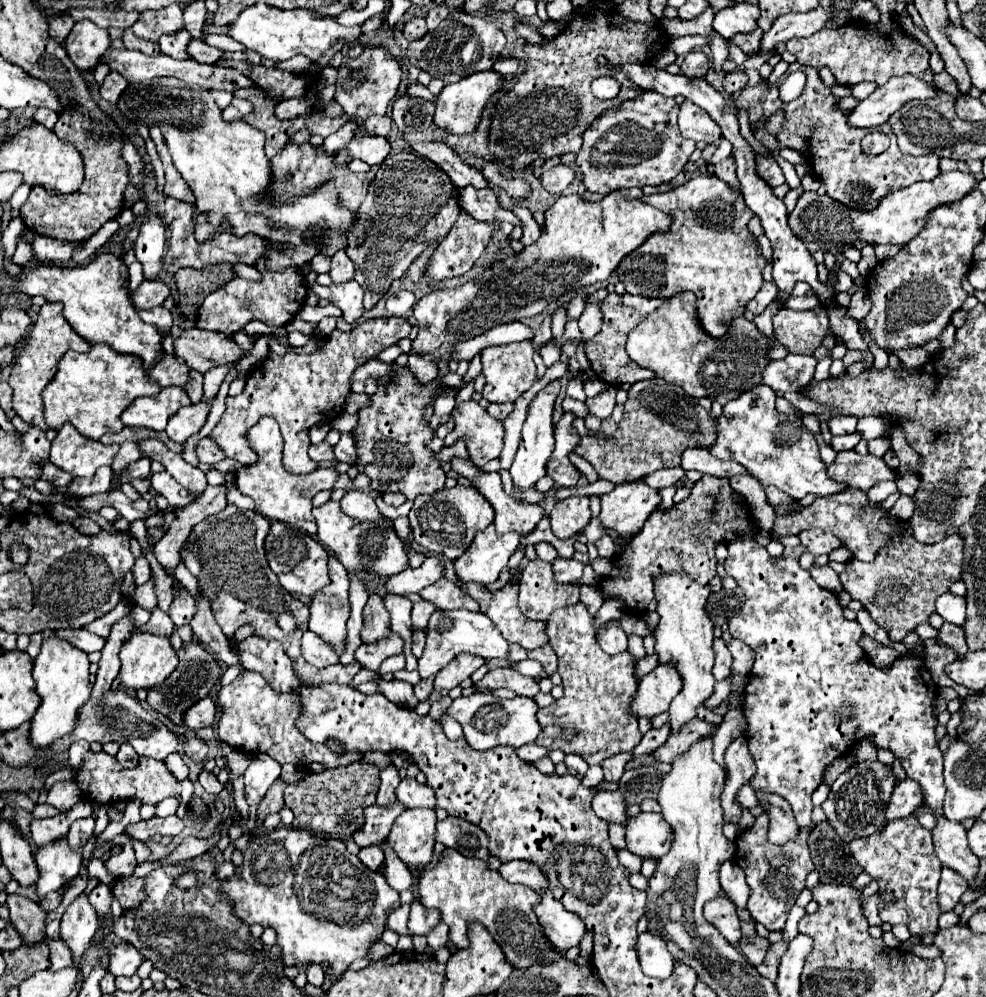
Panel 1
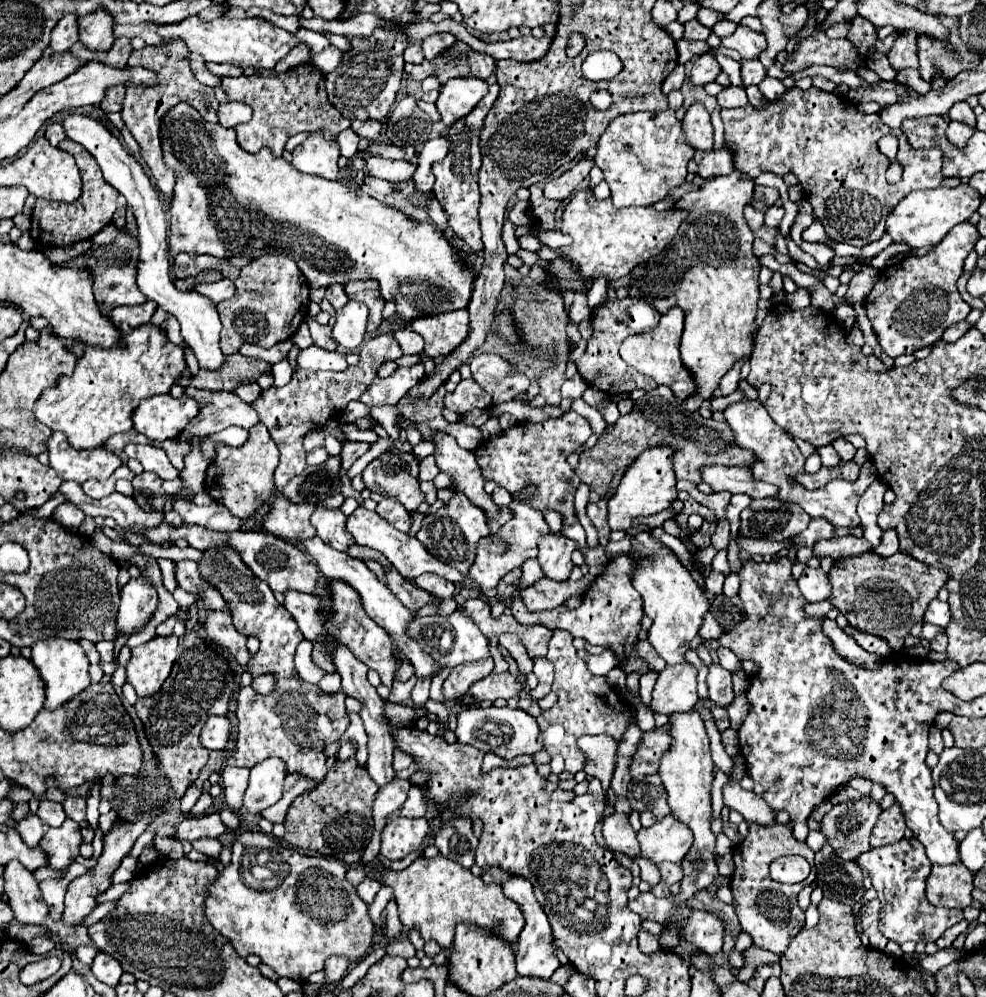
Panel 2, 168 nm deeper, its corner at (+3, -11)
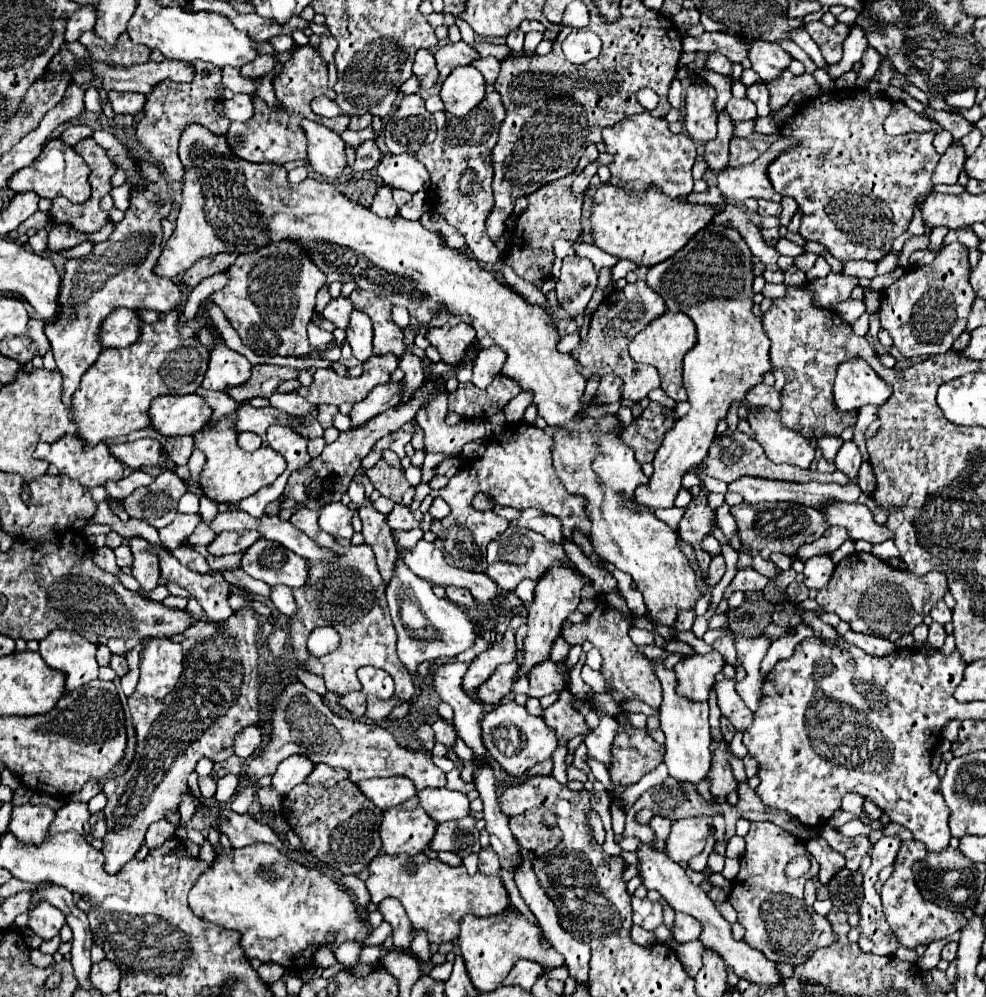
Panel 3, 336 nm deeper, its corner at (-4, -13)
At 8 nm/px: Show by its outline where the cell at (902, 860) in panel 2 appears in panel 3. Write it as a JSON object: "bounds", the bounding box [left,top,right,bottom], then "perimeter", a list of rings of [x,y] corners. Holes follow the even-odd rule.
{"bounds":[880,839,966,949],"perimeter":[[[916,839],[902,843],[896,863],[894,863],[894,875],[882,885],[882,891],[880,891],[886,921],[888,921],[890,929],[894,931],[896,939],[900,941],[900,945],[904,945],[908,949],[914,949],[918,945],[928,945],[938,939],[946,939],[966,925],[966,919],[962,913],[952,913],[948,909],[942,909],[942,907],[922,899],[922,895],[914,883],[912,863],[914,863],[914,859],[924,859],[926,853],[928,851],[924,849],[924,845]]]}

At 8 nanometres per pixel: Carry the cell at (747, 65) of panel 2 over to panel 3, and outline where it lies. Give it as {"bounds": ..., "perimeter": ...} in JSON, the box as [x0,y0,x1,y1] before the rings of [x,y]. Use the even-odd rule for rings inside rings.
{"bounds":[748,83,770,117],"perimeter":[[[756,83],[756,85],[748,87],[748,99],[756,105],[758,117],[768,117],[768,115],[770,115],[770,107],[768,107],[768,89],[766,89],[764,83]]]}

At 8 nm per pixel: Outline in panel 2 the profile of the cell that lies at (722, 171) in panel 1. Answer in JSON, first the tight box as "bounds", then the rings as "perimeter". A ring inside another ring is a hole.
{"bounds":[699,149,735,179],"perimeter":[[[721,149],[721,151],[709,151],[703,155],[701,163],[699,163],[699,175],[703,179],[709,179],[709,177],[715,177],[715,175],[729,175],[735,171],[735,163],[733,163],[733,157],[729,153],[729,149]]]}

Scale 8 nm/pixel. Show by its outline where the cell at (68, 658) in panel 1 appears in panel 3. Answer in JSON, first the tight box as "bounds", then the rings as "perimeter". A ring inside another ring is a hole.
{"bounds":[40,629,98,689],"perimeter":[[[54,629],[40,641],[40,655],[52,667],[66,673],[66,689],[78,689],[98,677],[98,645],[68,629]]]}

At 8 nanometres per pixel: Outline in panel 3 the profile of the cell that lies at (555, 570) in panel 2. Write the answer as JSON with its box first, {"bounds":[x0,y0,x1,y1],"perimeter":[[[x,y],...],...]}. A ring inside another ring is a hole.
{"bounds":[516,565,584,679],"perimeter":[[[552,565],[550,571],[538,581],[536,585],[536,593],[534,593],[534,601],[528,607],[528,635],[524,639],[524,661],[518,665],[518,673],[516,679],[520,675],[528,675],[532,667],[544,663],[550,659],[550,649],[552,649],[552,641],[556,641],[556,637],[560,637],[560,629],[562,623],[568,619],[568,615],[572,611],[576,611],[578,603],[580,603],[580,589],[584,587],[584,575],[576,569],[564,567],[564,565]]]}

